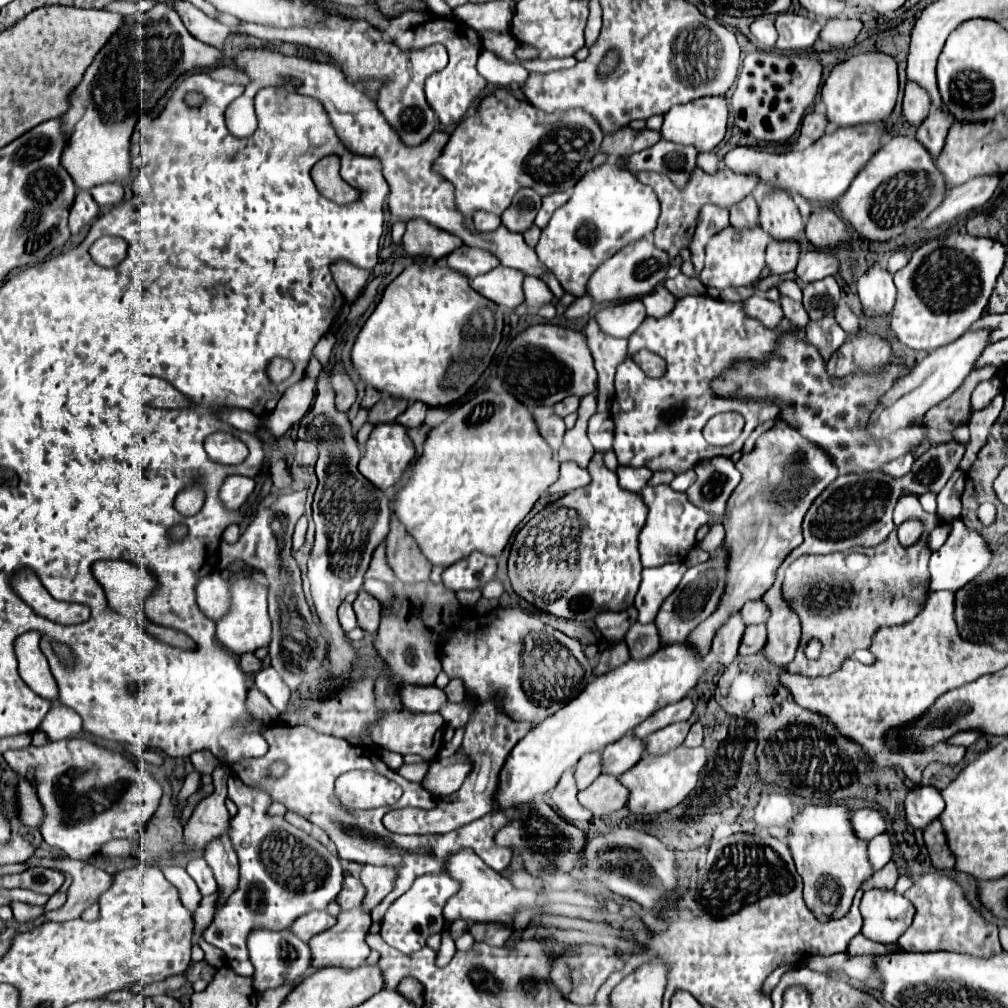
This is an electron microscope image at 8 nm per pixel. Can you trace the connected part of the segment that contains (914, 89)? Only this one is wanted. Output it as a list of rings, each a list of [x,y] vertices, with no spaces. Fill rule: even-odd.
[[[908,82],[906,90],[904,90],[904,102],[902,102],[904,120],[912,126],[920,126],[924,122],[924,118],[928,116],[930,108],[932,108],[932,104],[930,104],[928,94],[920,86]]]

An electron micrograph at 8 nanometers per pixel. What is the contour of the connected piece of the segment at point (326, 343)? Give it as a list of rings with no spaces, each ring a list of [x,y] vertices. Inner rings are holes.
[[[328,332],[328,334],[326,334],[324,338],[320,338],[320,342],[316,344],[316,348],[314,348],[314,356],[322,362],[322,366],[328,364],[332,346],[334,346],[334,334],[332,334],[332,332]]]

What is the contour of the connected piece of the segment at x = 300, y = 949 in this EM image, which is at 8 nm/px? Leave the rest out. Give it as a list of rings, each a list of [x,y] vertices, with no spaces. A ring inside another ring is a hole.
[[[260,928],[260,930],[252,930],[252,934],[248,934],[248,952],[250,952],[250,960],[256,968],[252,980],[254,980],[254,990],[256,992],[264,992],[268,988],[276,988],[284,982],[294,982],[300,976],[306,974],[306,970],[310,968],[310,960],[312,960],[312,952],[310,946],[306,942],[302,942],[300,938],[296,938],[296,934],[292,934],[292,930],[268,930],[268,928]]]

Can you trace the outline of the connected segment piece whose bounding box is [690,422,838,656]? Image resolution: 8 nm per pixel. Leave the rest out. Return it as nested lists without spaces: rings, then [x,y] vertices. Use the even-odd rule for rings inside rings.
[[[776,422],[768,432],[764,432],[754,450],[736,462],[736,468],[742,472],[742,482],[732,492],[722,518],[730,548],[728,588],[718,610],[690,636],[690,642],[702,656],[710,650],[716,628],[722,626],[732,612],[740,610],[744,602],[762,598],[772,586],[778,566],[790,550],[802,542],[800,524],[808,506],[838,476],[838,470],[832,464],[832,458],[824,454],[824,448],[816,446],[816,442],[808,442],[808,438],[804,438],[796,426],[788,426],[788,422]],[[796,454],[800,454],[804,462],[792,462]]]

